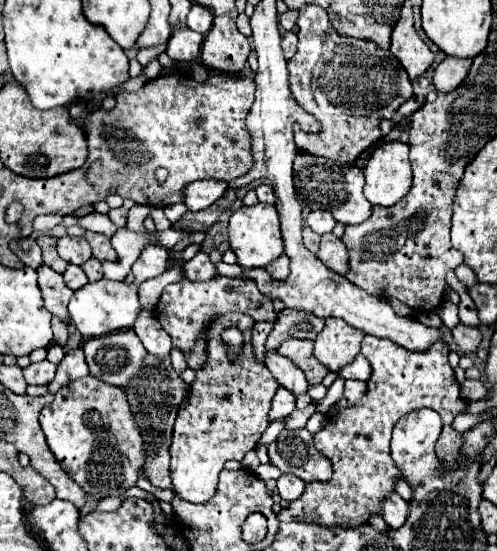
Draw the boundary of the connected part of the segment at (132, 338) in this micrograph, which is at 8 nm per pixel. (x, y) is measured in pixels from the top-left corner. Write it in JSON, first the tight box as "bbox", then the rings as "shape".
{"bbox":[82,330,146,386],"shape":[[[120,330],[102,338],[88,338],[82,344],[90,374],[114,384],[126,386],[142,368],[146,348],[134,330]]]}

